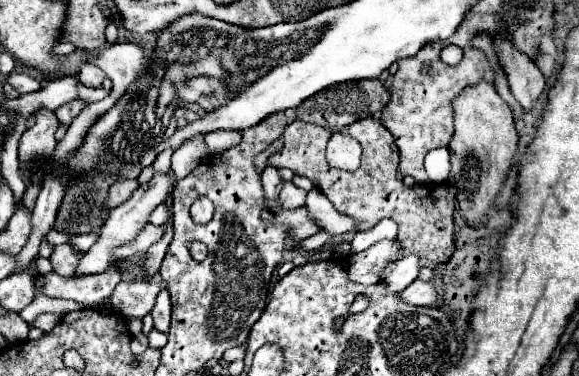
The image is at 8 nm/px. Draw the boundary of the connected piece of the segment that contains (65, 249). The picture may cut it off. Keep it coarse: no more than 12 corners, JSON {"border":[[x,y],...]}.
{"border":[[70,243],[56,246],[50,256],[56,274],[74,274],[83,253]]}

